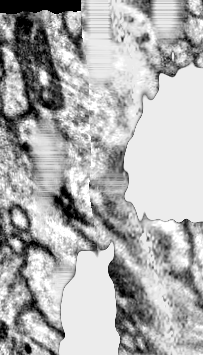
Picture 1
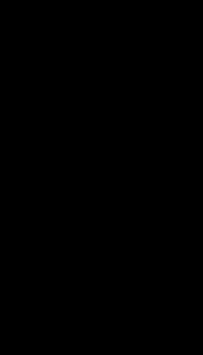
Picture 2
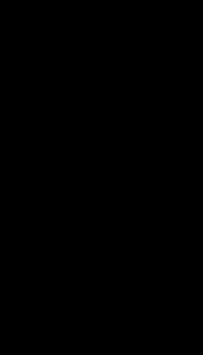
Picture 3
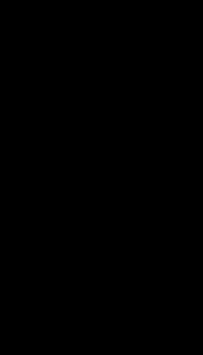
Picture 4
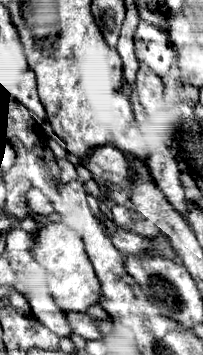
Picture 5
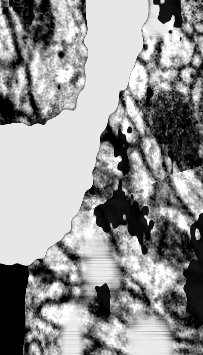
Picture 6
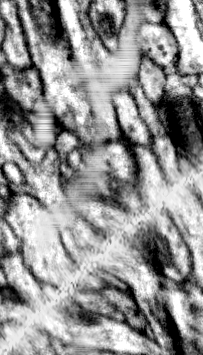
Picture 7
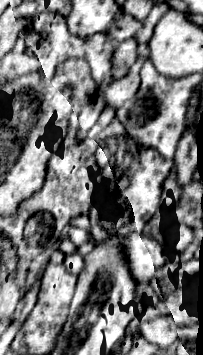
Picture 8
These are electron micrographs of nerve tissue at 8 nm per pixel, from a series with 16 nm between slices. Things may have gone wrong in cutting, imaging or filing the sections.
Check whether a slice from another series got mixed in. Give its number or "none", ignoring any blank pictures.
8

